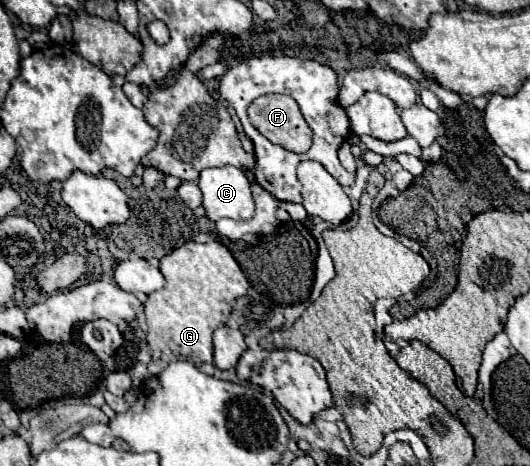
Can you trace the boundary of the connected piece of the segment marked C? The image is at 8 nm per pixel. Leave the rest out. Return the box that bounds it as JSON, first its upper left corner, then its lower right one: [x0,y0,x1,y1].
[199,165,255,221]

